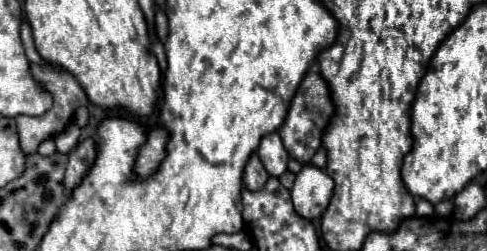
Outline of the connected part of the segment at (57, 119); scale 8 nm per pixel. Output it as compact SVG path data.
M30 63L30 70L34 79L44 87L44 91L48 91L52 95L52 109L46 111L42 117L16 117L16 127L18 127L18 137L20 137L20 147L24 151L24 155L32 155L38 151L38 145L44 139L54 139L56 135L60 135L74 117L74 111L82 105L88 105L88 97L82 91L82 87L78 85L78 81L64 71L56 71L50 65L36 65Z

